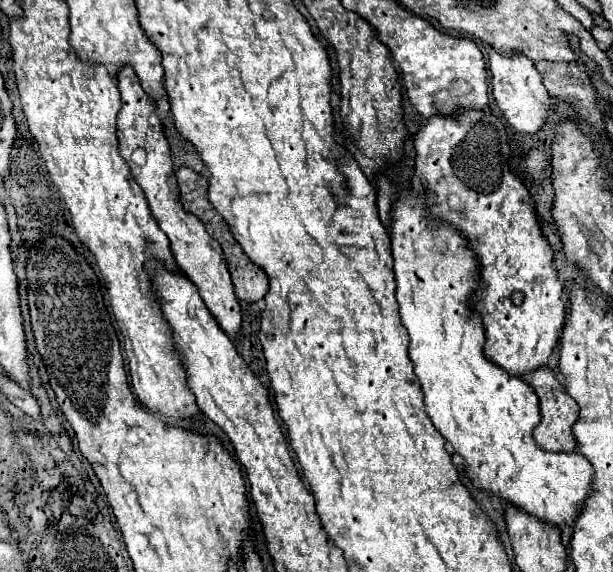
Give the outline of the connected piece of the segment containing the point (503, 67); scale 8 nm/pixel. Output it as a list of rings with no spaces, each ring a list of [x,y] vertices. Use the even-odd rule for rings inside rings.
[[[489,48],[489,64],[491,64],[491,74],[493,74],[493,96],[503,112],[503,118],[511,124],[515,132],[521,134],[537,134],[543,130],[547,124],[549,116],[555,114],[555,100],[549,96],[547,88],[541,82],[539,72],[535,70],[535,64],[529,62],[529,58],[515,54],[515,56],[501,56],[499,52],[493,52]]]

